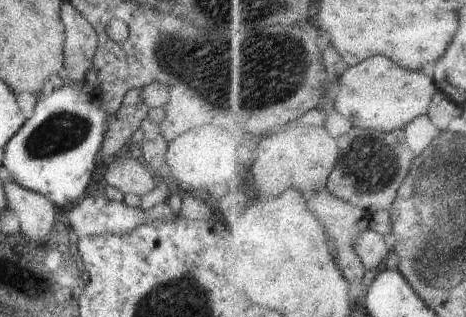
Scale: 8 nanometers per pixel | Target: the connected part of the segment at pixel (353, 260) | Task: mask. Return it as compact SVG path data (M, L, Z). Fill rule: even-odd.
M326 190L309 194L307 203L312 212L320 218L320 222L331 236L333 245L337 250L337 263L340 270L344 272L343 275L348 278L348 282L353 282L356 286L362 286L362 280L366 276L367 268L355 251L355 240L367 228L368 218L365 217L365 211L345 200L336 198L331 192L326 192Z

